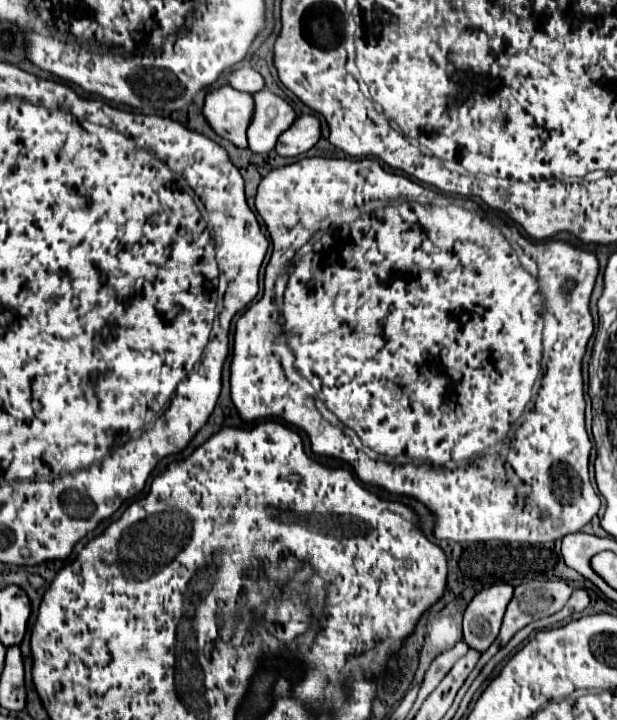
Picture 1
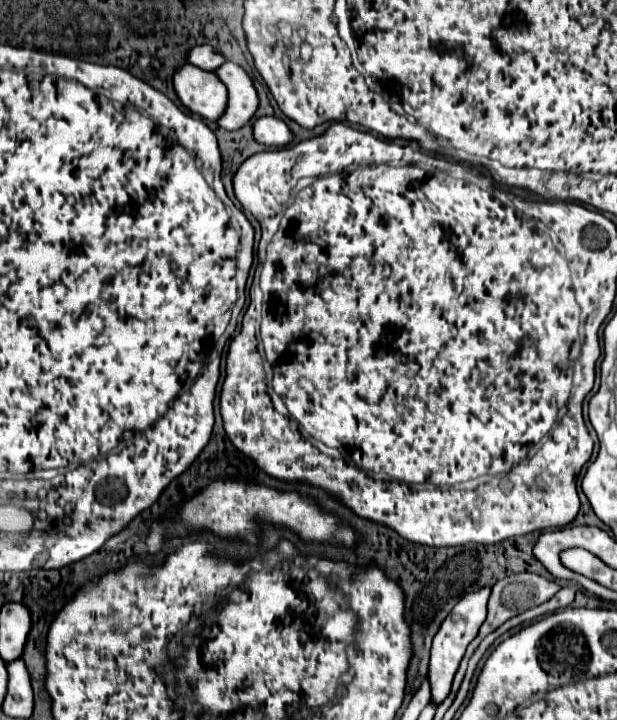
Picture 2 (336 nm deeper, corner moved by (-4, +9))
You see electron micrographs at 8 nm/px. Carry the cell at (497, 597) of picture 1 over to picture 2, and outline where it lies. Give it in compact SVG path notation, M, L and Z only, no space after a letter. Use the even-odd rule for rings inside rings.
M482 588L482 590L476 590L476 592L470 592L470 594L462 596L462 600L456 604L456 608L452 608L448 618L442 622L438 634L434 636L432 654L430 654L430 670L428 670L430 702L432 704L440 704L448 696L450 686L452 686L452 678L454 678L454 674L458 670L458 664L460 664L460 660L466 652L466 646L476 638L478 628L486 620L488 596L490 596L490 588Z

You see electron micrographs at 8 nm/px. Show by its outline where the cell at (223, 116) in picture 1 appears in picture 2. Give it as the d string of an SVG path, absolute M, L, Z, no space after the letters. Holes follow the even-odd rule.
M184 64L172 76L174 90L180 102L194 114L218 120L226 108L228 92L214 72L200 70L192 64Z

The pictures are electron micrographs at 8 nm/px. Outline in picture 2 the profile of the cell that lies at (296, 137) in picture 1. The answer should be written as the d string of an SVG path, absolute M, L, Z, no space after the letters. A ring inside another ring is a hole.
M262 116L254 122L252 126L256 142L270 146L270 148L280 148L286 146L292 140L290 128L276 116Z

